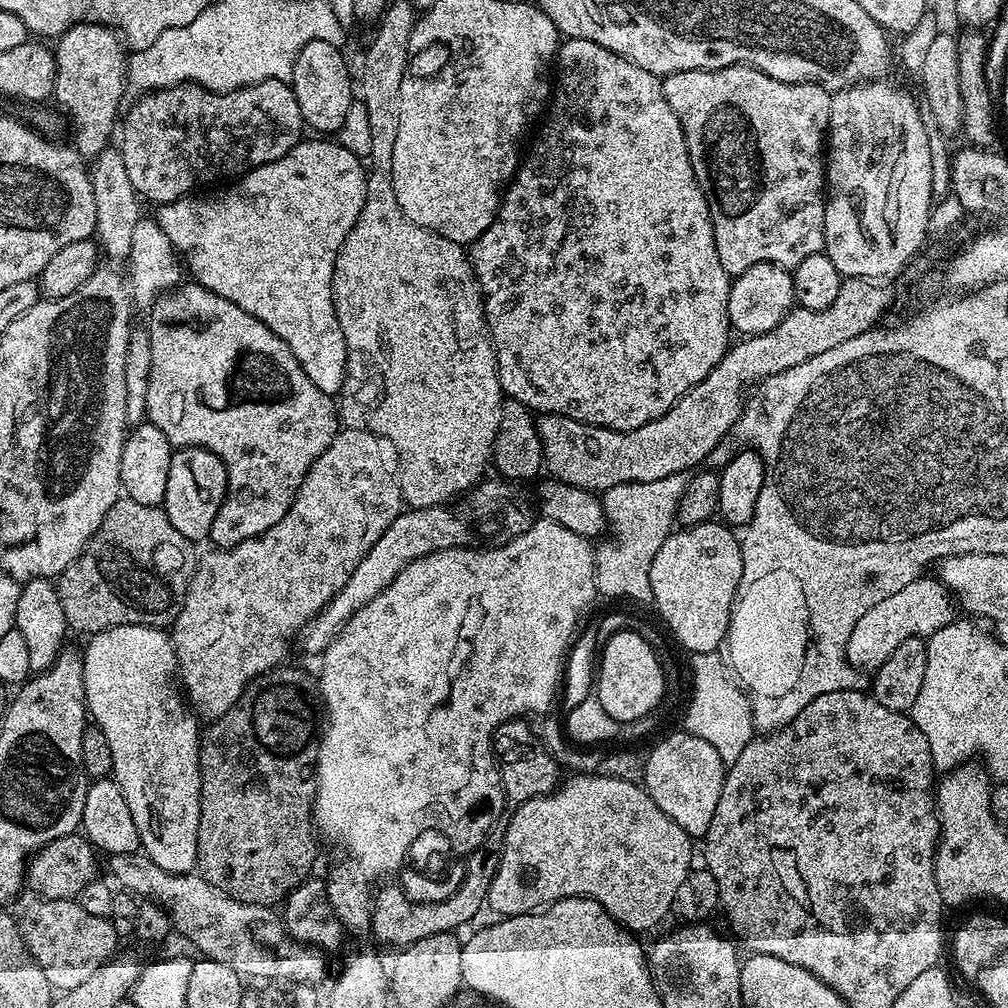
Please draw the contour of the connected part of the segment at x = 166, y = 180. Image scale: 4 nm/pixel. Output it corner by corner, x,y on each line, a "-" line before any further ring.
263,80
247,84
233,92
209,92
198,84
177,84
175,88
158,88
139,97
128,113
123,113
124,141
118,144
126,173
136,195
159,206
179,200
199,184
220,180
223,176
242,177
250,170
282,158
302,139
300,128
305,127
294,98
291,83
282,80

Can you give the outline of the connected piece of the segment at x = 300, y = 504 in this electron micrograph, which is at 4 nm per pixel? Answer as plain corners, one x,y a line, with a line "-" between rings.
344,426
337,431
330,446
326,446
323,454
310,466
302,486
292,497
292,505
286,518
282,518
282,522
270,526
270,530
266,530
261,536
255,536
246,542
238,542
238,546
211,550
212,552
206,553
205,556
203,553
199,557
196,573
192,575
192,581
188,583
188,592
184,595
180,612
170,625
170,635
176,651
179,679
186,689
187,699
194,705
195,715
201,721
211,722
222,714
226,714
226,710
230,710
230,706
234,706
234,702
238,702
238,698
256,677
265,676
273,668
281,667
285,663
284,655
288,652
288,643
291,640
293,643
299,637
301,630
332,601
334,594
338,594
338,590
342,590
342,586
346,586
346,582
350,578
350,574
354,574
358,562
362,562
362,558
368,553
370,546
374,546
374,542
378,542
378,538
382,538
386,526
390,526
390,522
394,522
396,508
394,490
391,485
391,472
389,471
394,462
391,447
363,436
365,430
366,428

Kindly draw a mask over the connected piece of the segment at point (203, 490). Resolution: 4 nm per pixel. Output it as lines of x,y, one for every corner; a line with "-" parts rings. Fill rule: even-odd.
178,448
173,451
162,507
170,518
170,526
174,526
182,538
199,542
211,537
214,518
218,518
218,510
227,492
226,466
222,466
214,453
205,448

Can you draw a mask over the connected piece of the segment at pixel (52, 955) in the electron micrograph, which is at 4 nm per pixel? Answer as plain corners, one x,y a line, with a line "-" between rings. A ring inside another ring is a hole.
40,900
22,920
24,942
29,954
46,974
53,989
65,992
74,990
98,970
107,960
117,955
118,937
111,920
94,917
77,903
70,900

